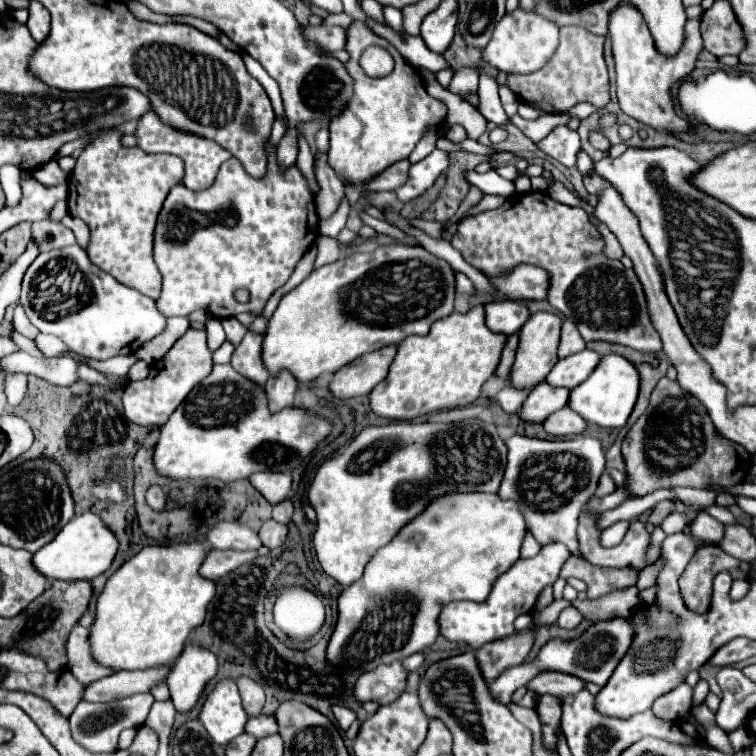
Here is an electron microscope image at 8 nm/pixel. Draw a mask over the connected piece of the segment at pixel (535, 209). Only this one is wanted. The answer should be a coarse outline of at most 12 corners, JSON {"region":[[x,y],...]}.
{"region":[[547,192],[463,218],[487,276],[549,272],[583,338],[659,352],[639,278],[583,208]]}

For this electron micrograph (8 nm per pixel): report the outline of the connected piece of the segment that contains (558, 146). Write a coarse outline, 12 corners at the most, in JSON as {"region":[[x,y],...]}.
{"region":[[555,128],[537,146],[571,168],[581,150],[579,134]]}

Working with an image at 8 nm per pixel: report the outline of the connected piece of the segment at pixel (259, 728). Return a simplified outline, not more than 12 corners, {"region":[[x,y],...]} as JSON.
{"region":[[275,716],[249,718],[247,734],[263,738],[279,732]]}

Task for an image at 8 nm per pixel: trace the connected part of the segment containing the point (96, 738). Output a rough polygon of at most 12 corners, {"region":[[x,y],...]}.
{"region":[[133,694],[107,704],[83,700],[69,716],[91,752],[117,750],[119,732],[139,728],[153,702]]}

